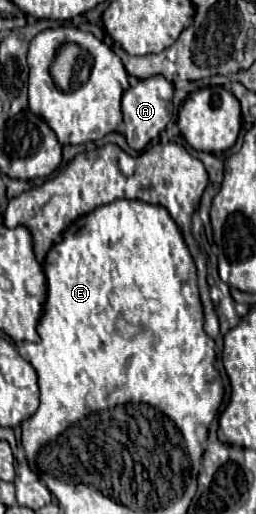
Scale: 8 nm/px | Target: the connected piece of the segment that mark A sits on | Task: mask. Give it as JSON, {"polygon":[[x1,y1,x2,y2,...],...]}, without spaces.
{"polygon":[[154,75,150,79,138,81,134,87,124,91,121,100,123,115,122,135,126,137,128,145,134,151,142,151,170,121,170,109,172,109,172,93,174,87,170,81,166,81,162,75]]}

